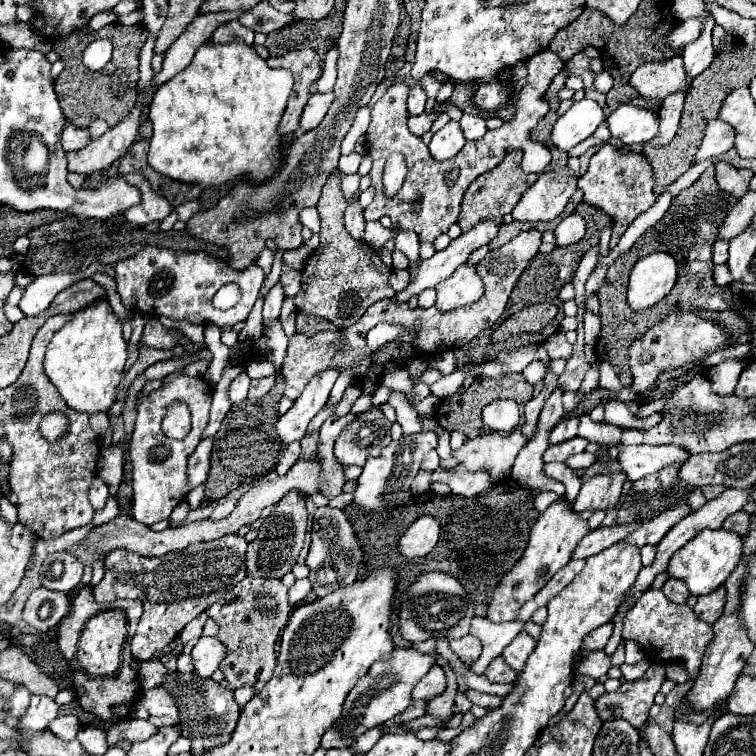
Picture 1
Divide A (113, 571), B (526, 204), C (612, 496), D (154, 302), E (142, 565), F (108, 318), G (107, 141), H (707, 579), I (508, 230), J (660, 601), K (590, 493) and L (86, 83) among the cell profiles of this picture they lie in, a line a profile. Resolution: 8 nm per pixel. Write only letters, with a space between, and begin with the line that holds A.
A E
B
C K
D
F
G
H
I
J
L

